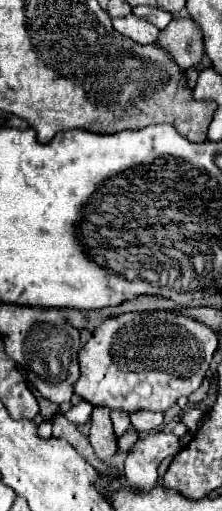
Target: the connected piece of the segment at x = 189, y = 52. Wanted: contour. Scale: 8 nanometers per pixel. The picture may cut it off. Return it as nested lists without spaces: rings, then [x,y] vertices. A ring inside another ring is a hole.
[[[191,17],[173,19],[159,33],[159,43],[175,57],[175,61],[183,69],[191,69],[205,55],[201,29],[197,27],[197,23]]]

